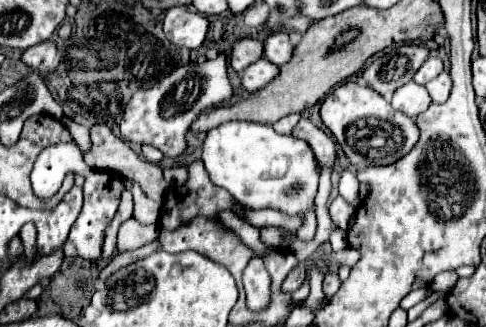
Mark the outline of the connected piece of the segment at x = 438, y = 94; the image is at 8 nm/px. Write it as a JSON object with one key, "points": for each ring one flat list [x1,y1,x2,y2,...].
{"points":[[443,71,439,77,429,81,425,87,427,87,433,103,445,103,449,97,449,91,451,91,451,77,449,77,449,73]]}

